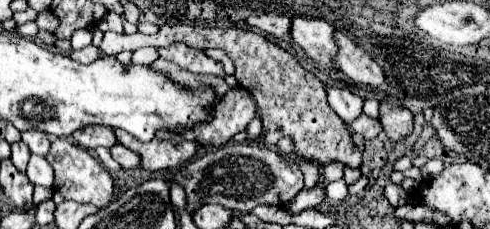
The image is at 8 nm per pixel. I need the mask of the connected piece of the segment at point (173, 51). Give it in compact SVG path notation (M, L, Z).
M174 43L166 49L158 49L158 55L168 59L168 61L174 61L176 65L180 65L182 69L188 69L192 73L208 73L208 75L226 77L222 63L206 57L200 49L192 49L192 47L186 47L182 43Z

